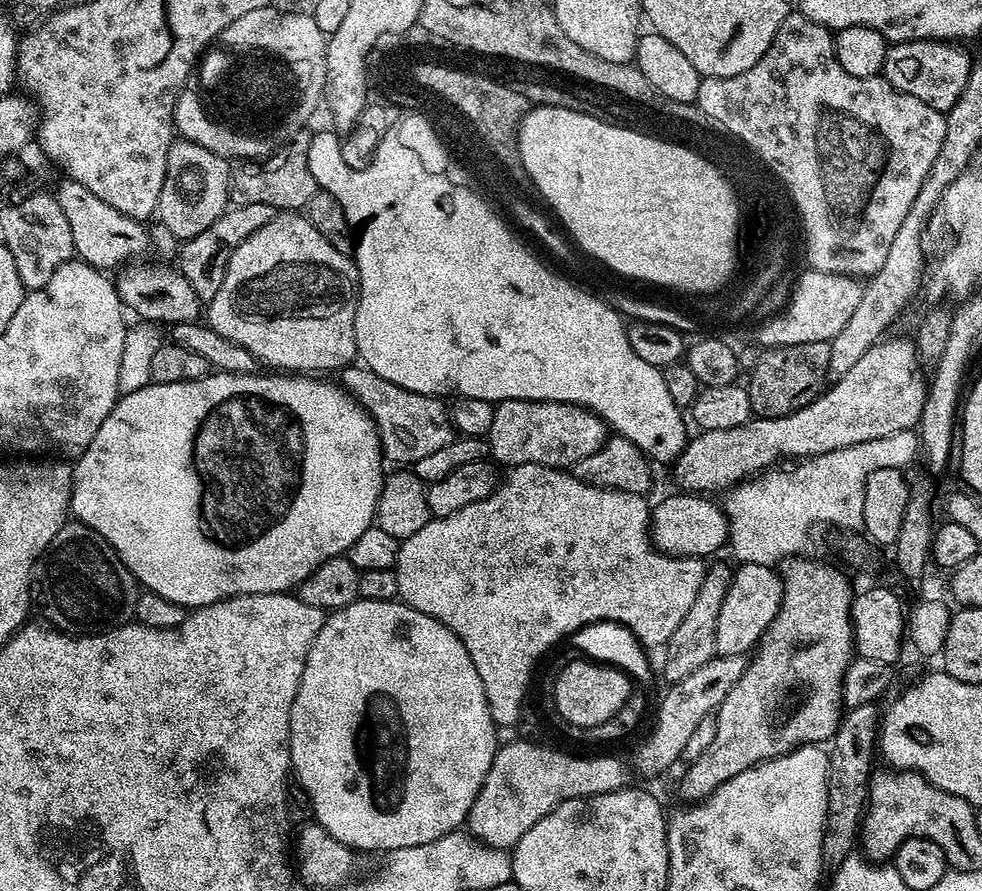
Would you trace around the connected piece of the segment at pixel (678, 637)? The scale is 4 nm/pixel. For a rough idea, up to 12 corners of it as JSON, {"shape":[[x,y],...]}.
{"shape":[[733,565],[707,569],[668,639],[663,679],[694,674],[716,656],[718,614]]}

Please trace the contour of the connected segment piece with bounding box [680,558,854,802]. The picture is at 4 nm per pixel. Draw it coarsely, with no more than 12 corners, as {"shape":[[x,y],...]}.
{"shape":[[783,569],[684,802],[823,745],[854,659],[847,574]]}

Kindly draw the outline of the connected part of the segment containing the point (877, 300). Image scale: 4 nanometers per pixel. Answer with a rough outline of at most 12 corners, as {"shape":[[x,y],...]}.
{"shape":[[935,158],[886,261],[863,287],[848,352],[871,346],[907,306],[924,266],[922,237],[948,186]]}

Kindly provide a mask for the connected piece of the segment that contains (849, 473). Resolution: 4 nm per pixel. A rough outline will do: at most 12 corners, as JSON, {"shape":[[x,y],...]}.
{"shape":[[913,429],[769,470],[723,497],[740,564],[864,527],[867,480],[919,457]]}

